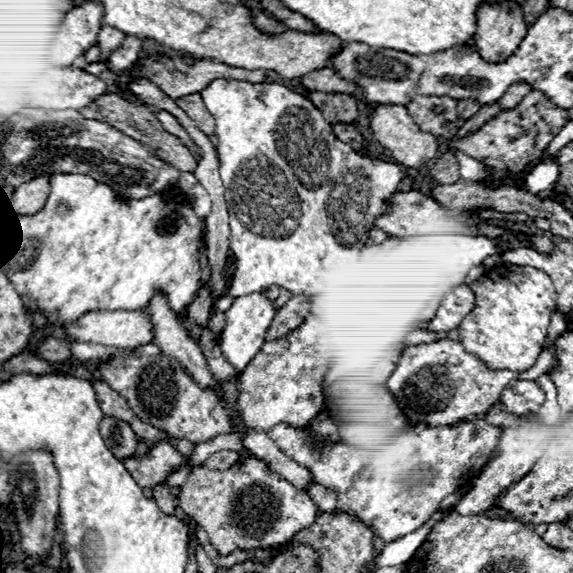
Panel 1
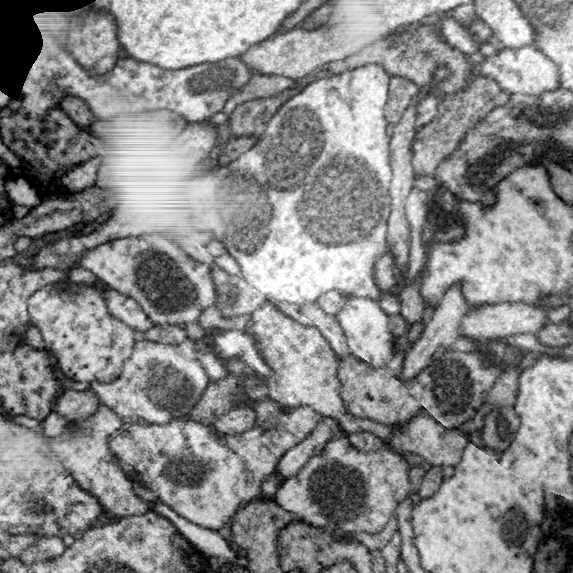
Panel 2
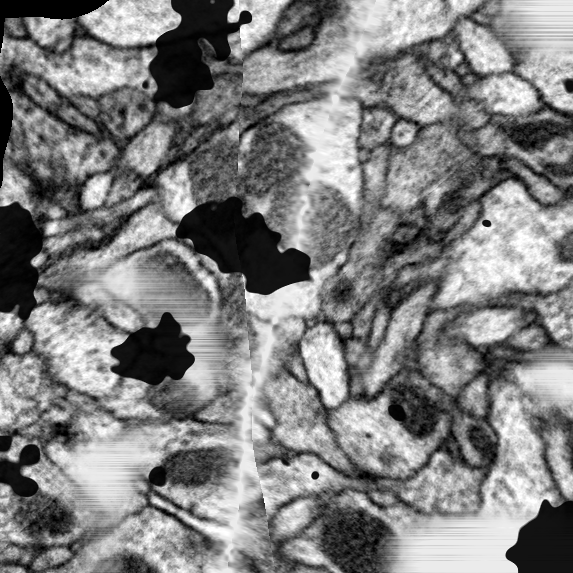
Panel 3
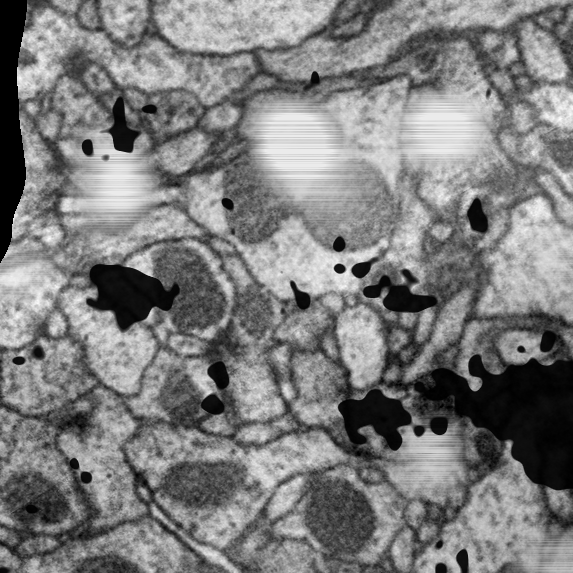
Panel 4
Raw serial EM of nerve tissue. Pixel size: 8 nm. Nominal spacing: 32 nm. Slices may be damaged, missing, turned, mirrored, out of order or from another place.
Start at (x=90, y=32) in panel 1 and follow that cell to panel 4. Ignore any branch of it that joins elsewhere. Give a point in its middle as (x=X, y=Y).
(x=541, y=55)

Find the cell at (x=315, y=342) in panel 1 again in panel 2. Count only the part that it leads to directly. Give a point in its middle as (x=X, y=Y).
(x=303, y=372)

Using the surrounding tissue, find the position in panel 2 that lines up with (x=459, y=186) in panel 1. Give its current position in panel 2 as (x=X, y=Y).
(x=99, y=191)

